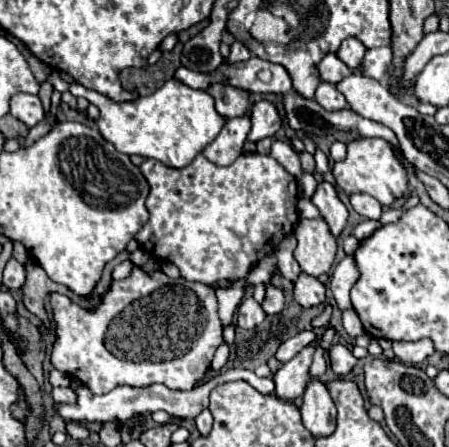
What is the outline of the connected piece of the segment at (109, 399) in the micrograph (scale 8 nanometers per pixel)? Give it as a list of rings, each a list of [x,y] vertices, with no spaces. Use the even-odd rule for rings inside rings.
[[[230,370],[226,376],[216,376],[204,384],[196,384],[192,390],[170,390],[162,384],[152,384],[152,386],[144,386],[144,388],[132,388],[132,386],[118,386],[116,390],[96,396],[92,394],[86,386],[76,390],[78,394],[78,402],[76,404],[58,404],[58,412],[64,420],[76,420],[76,422],[116,422],[116,424],[124,424],[126,420],[130,420],[132,416],[138,414],[152,414],[156,410],[166,410],[170,416],[174,418],[182,418],[182,420],[194,420],[204,408],[208,408],[208,396],[210,392],[226,382],[226,380],[246,380],[250,386],[254,386],[258,392],[262,394],[272,394],[274,392],[274,382],[272,378],[258,378],[252,370]]]

